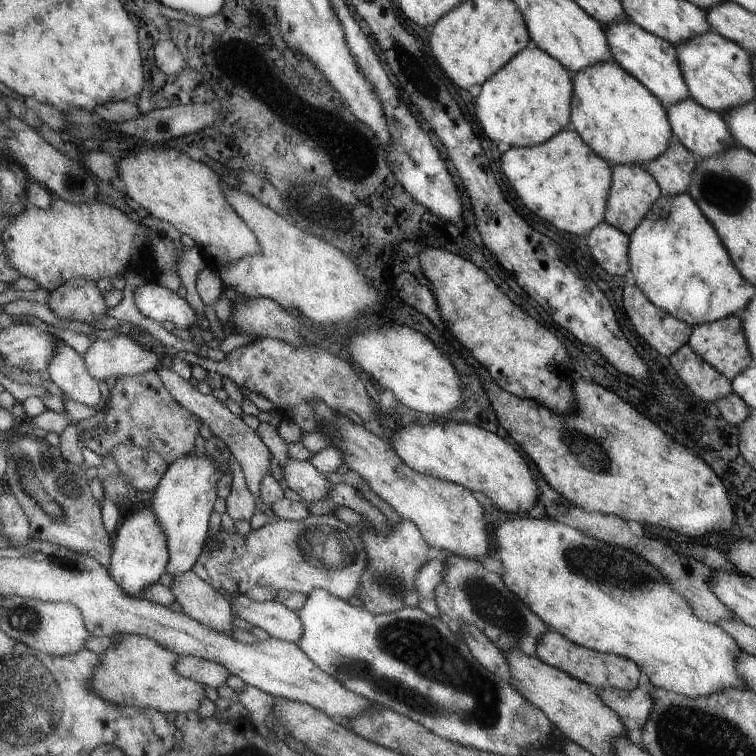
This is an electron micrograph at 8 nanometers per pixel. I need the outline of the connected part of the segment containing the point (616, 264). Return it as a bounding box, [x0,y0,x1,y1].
[586,220,632,278]

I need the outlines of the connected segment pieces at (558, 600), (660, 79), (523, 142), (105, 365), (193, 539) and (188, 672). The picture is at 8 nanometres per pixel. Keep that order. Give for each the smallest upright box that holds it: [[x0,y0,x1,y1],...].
[[494,514,748,697],[604,20,691,109],[475,47,574,148],[83,333,161,386],[150,455,223,575],[176,655,231,689]]

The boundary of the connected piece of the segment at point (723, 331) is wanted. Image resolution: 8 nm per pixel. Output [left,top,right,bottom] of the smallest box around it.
[688,315,754,381]

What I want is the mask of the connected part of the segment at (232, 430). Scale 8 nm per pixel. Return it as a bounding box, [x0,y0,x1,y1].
[157,367,270,499]

